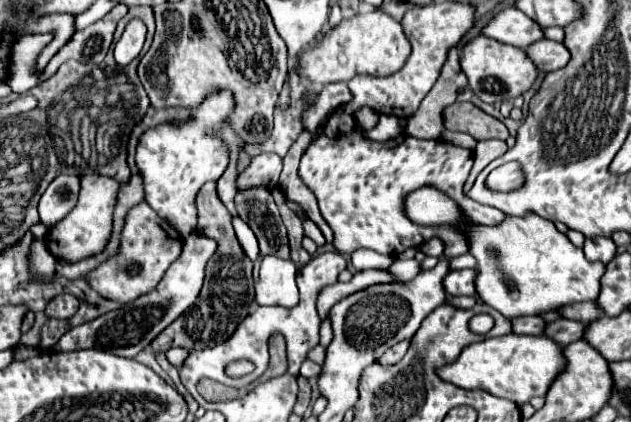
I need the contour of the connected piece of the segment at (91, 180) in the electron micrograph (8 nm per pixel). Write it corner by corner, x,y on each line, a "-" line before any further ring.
101,174
81,176
81,190
79,190
77,206
61,222
57,222
45,238
47,248
51,250
55,258
61,258
65,262
77,262
105,248
111,236
111,214
115,206
117,188
119,188
119,182
109,176
101,176

